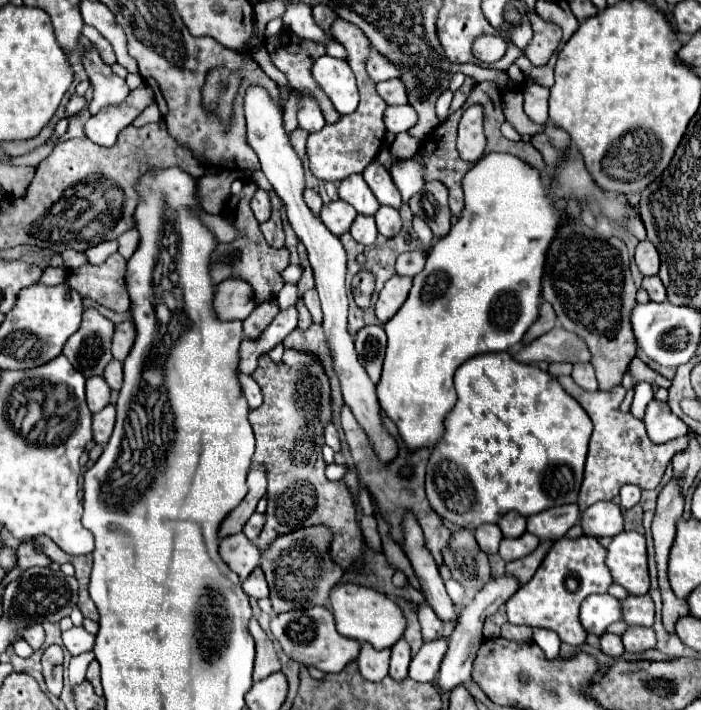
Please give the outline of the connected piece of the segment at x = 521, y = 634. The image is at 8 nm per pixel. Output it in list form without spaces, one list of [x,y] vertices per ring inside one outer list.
[[[504,623],[502,625],[502,633],[500,637],[510,639],[510,641],[532,641],[532,629],[524,627],[524,625],[512,625],[512,623]]]

